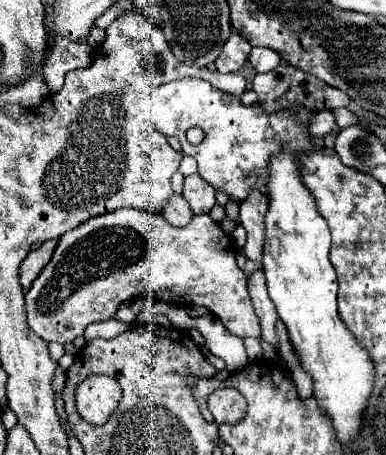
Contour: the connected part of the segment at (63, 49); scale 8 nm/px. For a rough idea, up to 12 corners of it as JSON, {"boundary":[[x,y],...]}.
{"boundary":[[54,43],[42,75],[60,91],[64,75],[92,63],[88,43]]}

